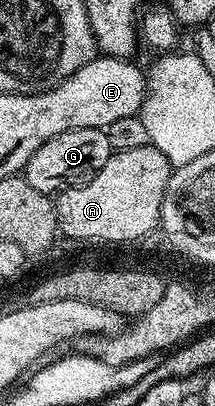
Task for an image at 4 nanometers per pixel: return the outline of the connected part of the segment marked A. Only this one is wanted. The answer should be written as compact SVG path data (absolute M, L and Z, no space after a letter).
M151 145L110 155L107 165L99 169L95 178L75 187L66 187L56 196L60 234L67 239L96 239L109 243L152 236L161 221L161 206L170 174L167 157Z

